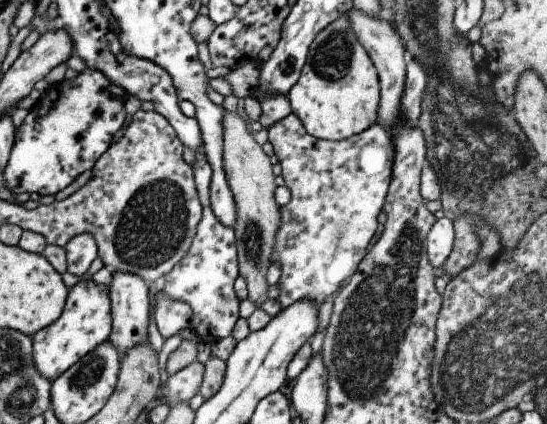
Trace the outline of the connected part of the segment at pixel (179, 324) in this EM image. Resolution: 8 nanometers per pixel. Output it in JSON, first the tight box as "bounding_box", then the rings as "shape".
{"bounding_box":[149,291,191,340],"shape":[[[158,291],[155,303],[150,304],[149,307],[152,321],[154,321],[157,332],[160,333],[163,340],[185,331],[188,327],[191,309],[186,303],[168,299],[162,295],[162,291]]]}

